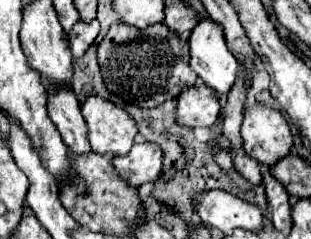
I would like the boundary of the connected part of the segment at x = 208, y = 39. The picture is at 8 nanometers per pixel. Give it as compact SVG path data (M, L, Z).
M202 18L190 38L190 68L218 94L226 94L238 74L238 60L228 50L224 32L212 18Z

